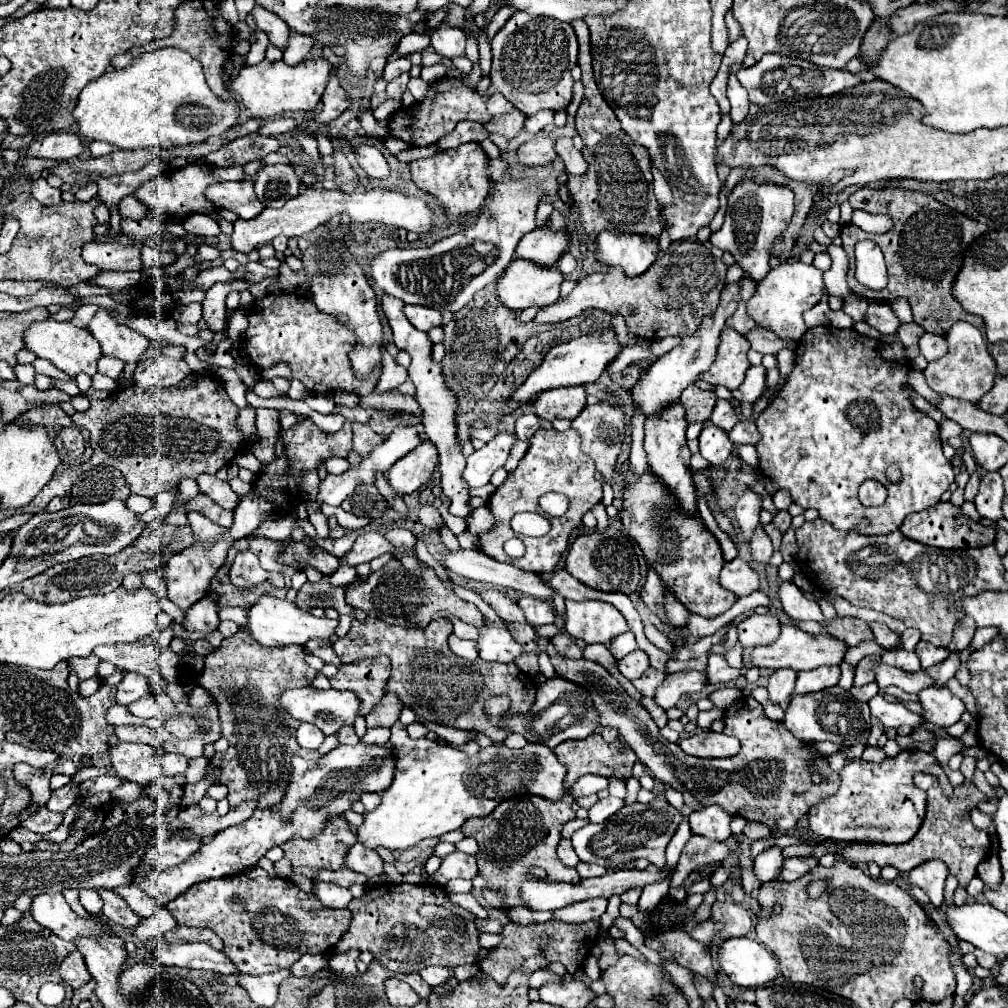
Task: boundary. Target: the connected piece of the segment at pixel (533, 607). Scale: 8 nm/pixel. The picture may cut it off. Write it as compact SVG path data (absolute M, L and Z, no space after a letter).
M520 597L518 599L518 607L524 611L524 617L528 621L528 625L546 625L546 623L554 623L554 607L550 601L542 601L536 597Z

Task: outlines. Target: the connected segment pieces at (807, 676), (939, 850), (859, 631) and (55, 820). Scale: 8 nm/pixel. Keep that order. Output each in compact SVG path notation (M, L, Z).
M822 665L812 671L800 671L796 677L796 693L808 695L822 689L828 689L838 683L840 667L838 665Z
M916 773L914 775L916 787L924 789L928 793L928 803L926 803L926 815L922 821L920 831L914 835L912 841L904 845L876 845L876 843L834 843L834 841L822 841L822 839L802 839L796 845L788 845L782 849L782 857L822 857L824 853L832 853L836 857L848 859L852 863L876 863L878 867L896 867L900 873L908 873L914 867L930 861L930 859L940 859L946 863L950 875L954 875L960 883L960 887L968 887L970 879L976 877L976 867L980 861L988 857L990 851L990 837L986 831L980 831L972 825L970 821L970 809L978 805L978 801L984 801L984 793L974 787L972 781L964 781L964 785L954 787L952 797L946 797L938 779L928 773Z
M838 617L832 623L822 623L826 627L826 631L830 635L834 635L836 639L848 643L848 645L860 645L862 641L876 641L876 637L872 635L868 623L864 623L862 619L852 619L852 617Z
M44 807L44 809L40 809L36 815L28 817L26 821L22 821L22 825L24 825L26 829L30 829L30 831L36 831L36 833L48 833L48 831L60 827L60 825L62 825L62 819L64 819L62 813L60 813L60 815L58 815L58 813L50 813L50 811Z

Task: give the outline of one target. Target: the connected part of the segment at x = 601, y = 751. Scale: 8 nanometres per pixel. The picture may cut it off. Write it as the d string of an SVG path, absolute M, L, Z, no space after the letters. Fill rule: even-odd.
M592 733L588 739L582 739L582 741L560 743L554 751L556 751L556 757L560 759L560 763L564 763L568 767L568 773L564 777L564 787L572 787L574 781L586 773L628 779L632 775L632 767L636 763L636 755L632 749L626 749L626 745L622 745L618 739L614 743L606 743L602 739L602 735L598 735L598 733Z

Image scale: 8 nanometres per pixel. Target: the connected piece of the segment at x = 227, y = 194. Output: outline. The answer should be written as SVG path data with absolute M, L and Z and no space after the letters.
M252 179L212 185L208 187L208 199L212 199L222 209L234 211L240 219L254 219L264 209L264 205L256 199Z

